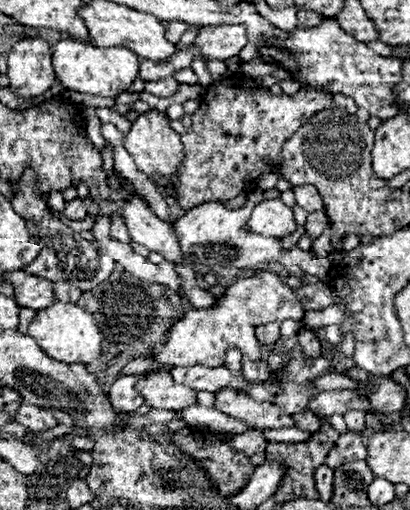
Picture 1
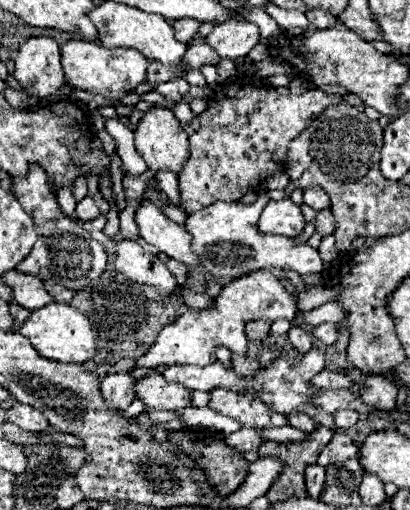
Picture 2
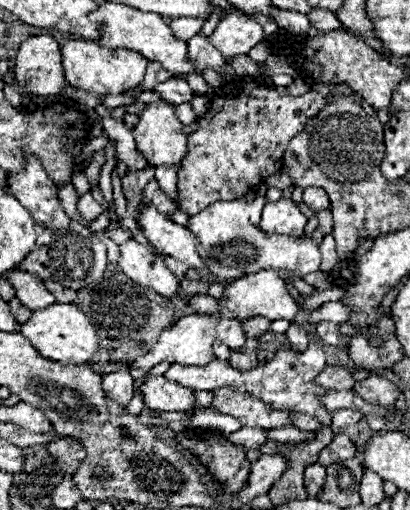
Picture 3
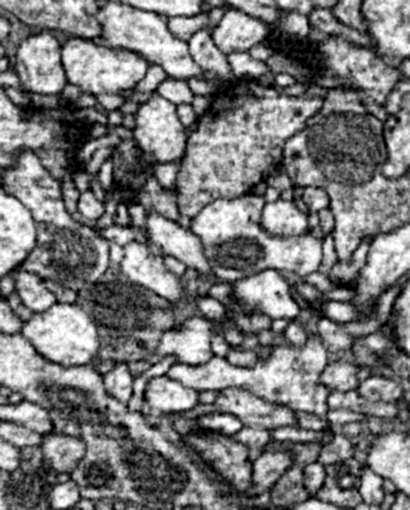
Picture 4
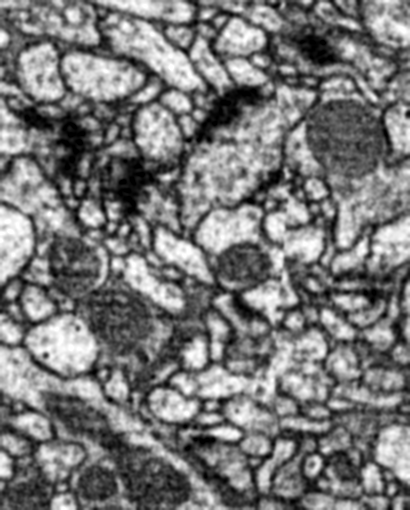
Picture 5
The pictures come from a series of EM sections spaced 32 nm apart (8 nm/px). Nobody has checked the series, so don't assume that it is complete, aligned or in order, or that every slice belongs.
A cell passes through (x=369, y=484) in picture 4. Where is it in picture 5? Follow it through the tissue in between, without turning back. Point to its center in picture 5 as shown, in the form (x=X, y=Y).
(x=371, y=477)

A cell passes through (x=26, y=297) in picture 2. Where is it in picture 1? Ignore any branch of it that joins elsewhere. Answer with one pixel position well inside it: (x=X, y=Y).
(x=33, y=292)

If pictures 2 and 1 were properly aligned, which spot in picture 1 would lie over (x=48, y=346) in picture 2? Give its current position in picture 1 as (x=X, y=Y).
(x=56, y=346)

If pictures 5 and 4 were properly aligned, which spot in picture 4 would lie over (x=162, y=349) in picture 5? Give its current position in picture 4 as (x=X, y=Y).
(x=162, y=340)

